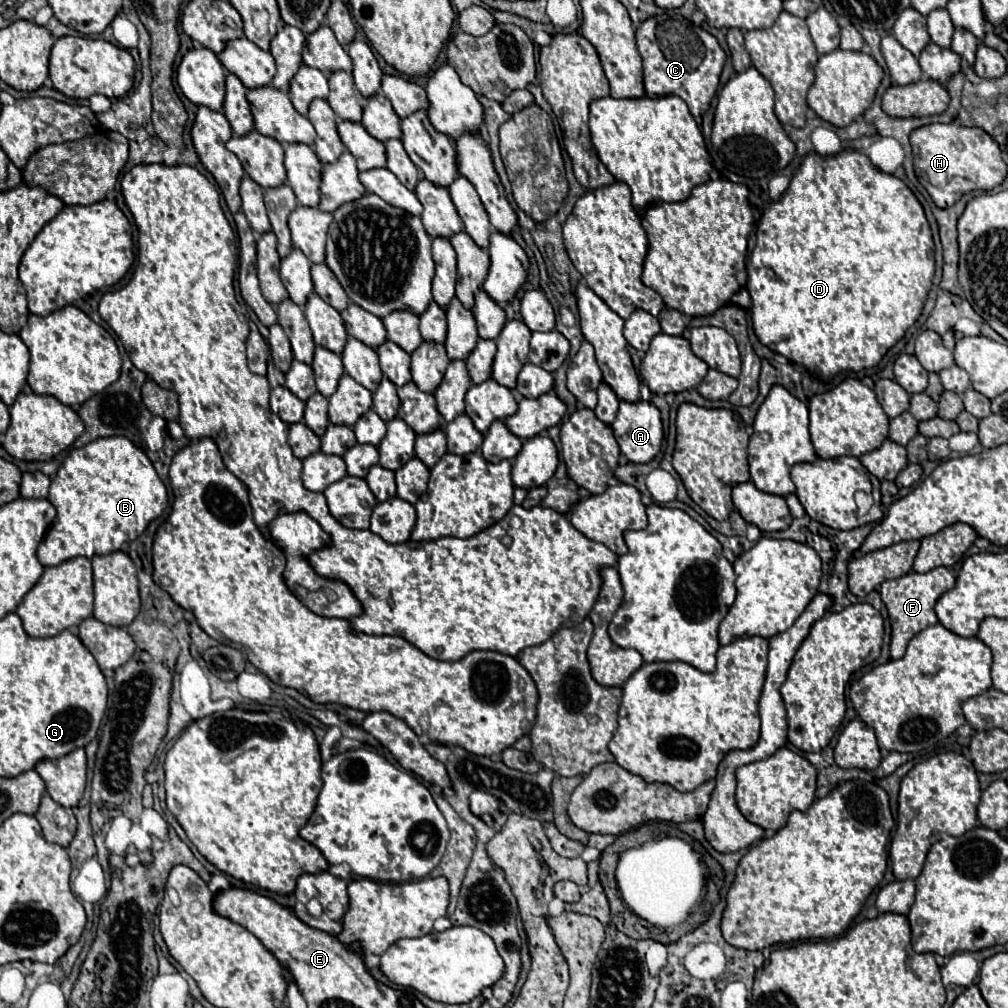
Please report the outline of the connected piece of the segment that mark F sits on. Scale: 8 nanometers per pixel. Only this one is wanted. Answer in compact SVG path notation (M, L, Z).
M937 567L929 573L907 573L899 579L891 579L891 581L885 581L881 585L881 599L889 611L889 621L891 625L891 642L890 642L890 657L891 659L901 659L905 655L905 649L907 649L907 643L919 633L923 631L925 627L929 625L935 625L937 623L937 615L933 611L937 599L951 591L955 587L955 575L945 569L945 567Z

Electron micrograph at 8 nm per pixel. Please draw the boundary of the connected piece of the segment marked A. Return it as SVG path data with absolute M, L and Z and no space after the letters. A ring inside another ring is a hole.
M621 401L617 419L611 427L619 449L629 463L649 463L661 451L661 415L659 409L647 401Z

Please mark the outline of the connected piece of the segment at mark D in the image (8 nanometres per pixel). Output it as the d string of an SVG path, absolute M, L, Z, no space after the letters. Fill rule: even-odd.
M843 151L837 157L819 157L809 153L801 163L799 175L791 179L789 189L783 193L781 199L773 201L757 227L757 245L751 253L751 261L747 265L747 291L751 295L751 321L753 331L759 341L769 347L771 351L787 357L791 363L805 367L811 375L821 377L821 381L831 381L837 373L853 371L859 373L863 369L875 367L885 353L905 335L905 331L919 319L927 295L931 291L931 281L935 275L935 247L929 223L925 219L921 203L915 199L911 189L897 177L879 171L871 165L871 161L857 151Z

